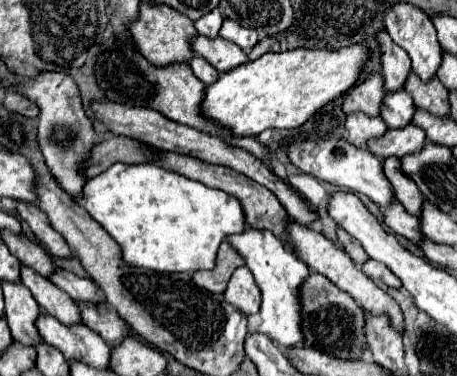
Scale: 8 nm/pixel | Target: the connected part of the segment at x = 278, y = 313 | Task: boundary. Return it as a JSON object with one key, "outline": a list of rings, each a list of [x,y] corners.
{"outline":[[[246,228],[240,234],[230,234],[228,244],[234,246],[234,250],[244,258],[248,270],[254,274],[254,280],[262,292],[262,306],[260,306],[260,318],[262,324],[258,326],[258,332],[270,336],[278,346],[290,348],[302,342],[300,332],[300,302],[298,302],[298,288],[310,274],[308,266],[298,260],[290,250],[286,252],[284,244],[276,234],[270,230],[256,230]]]}

